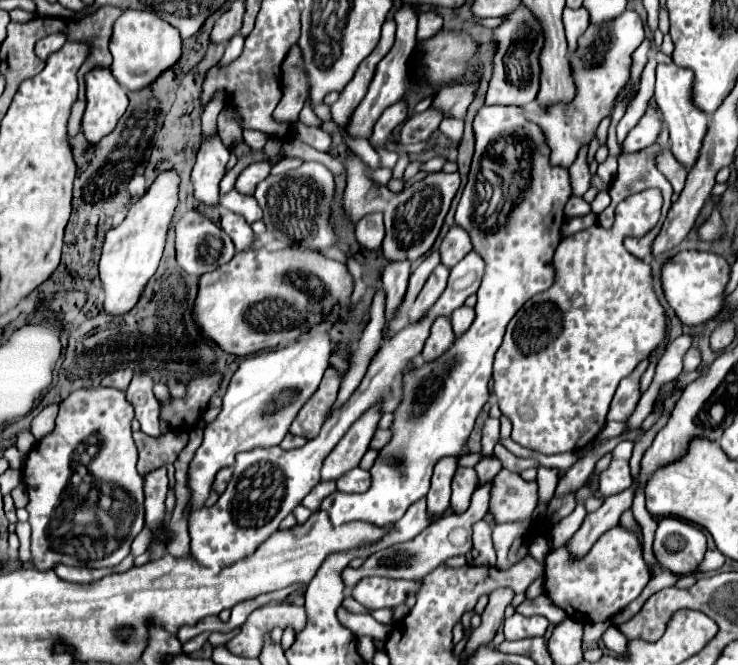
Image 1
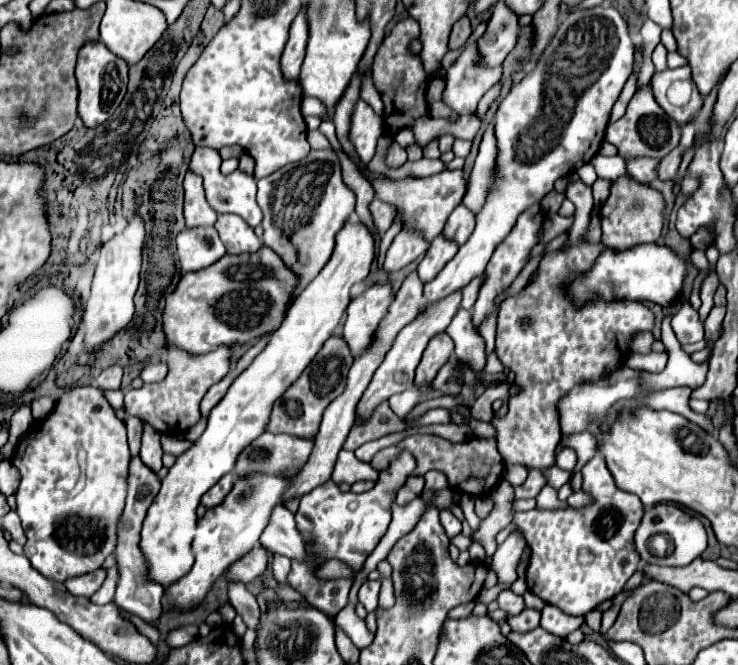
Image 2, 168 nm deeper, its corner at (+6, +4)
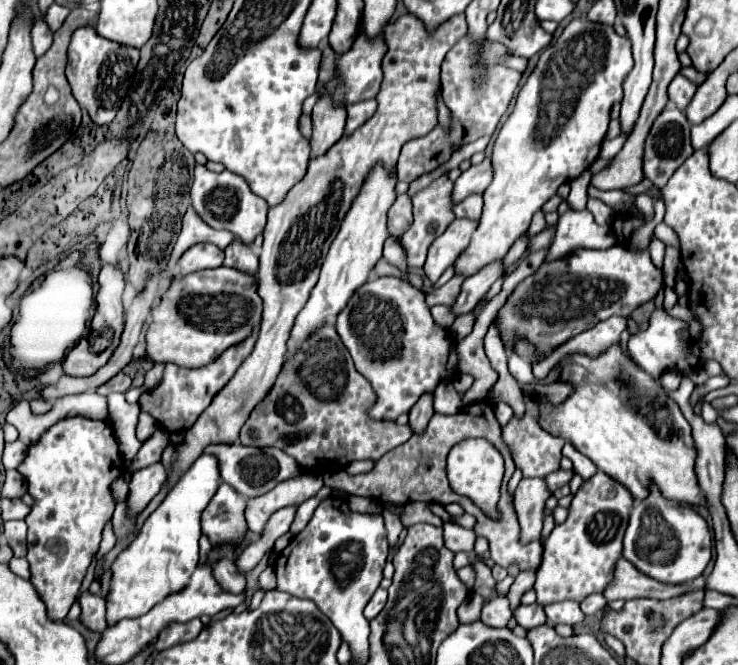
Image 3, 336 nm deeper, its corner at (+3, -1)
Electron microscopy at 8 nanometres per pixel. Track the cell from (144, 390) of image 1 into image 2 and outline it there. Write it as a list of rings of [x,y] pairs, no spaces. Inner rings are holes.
[[[142,421],[142,451],[140,451],[140,459],[152,469],[152,471],[160,471],[162,469],[162,447],[160,447],[160,433],[148,423]]]

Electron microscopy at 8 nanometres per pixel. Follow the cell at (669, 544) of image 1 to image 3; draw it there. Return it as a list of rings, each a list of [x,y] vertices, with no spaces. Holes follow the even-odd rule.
[[[655,484],[649,486],[649,496],[643,500],[635,500],[631,516],[629,516],[629,526],[623,538],[623,558],[627,558],[639,572],[645,576],[663,582],[663,584],[685,584],[695,578],[699,578],[705,570],[705,566],[711,560],[711,532],[707,528],[707,522],[697,514],[697,510],[689,504],[681,502],[671,502],[663,498],[659,488]]]

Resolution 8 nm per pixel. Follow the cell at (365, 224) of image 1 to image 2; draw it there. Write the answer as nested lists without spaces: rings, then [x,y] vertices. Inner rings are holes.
[[[374,199],[368,209],[370,209],[370,213],[372,213],[372,221],[374,221],[378,233],[380,233],[380,235],[386,233],[386,229],[388,229],[388,227],[392,225],[392,221],[394,221],[394,207],[390,207],[388,203],[384,203],[384,201],[380,201],[380,199]]]

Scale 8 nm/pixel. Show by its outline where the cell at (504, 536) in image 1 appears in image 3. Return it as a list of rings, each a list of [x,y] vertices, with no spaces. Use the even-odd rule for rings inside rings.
[[[597,472],[585,480],[579,492],[573,496],[569,516],[563,524],[555,526],[543,546],[543,562],[537,570],[537,602],[547,606],[561,600],[581,602],[589,594],[603,592],[607,580],[611,580],[611,568],[619,560],[623,550],[623,532],[633,508],[633,496],[611,480],[605,472]]]

